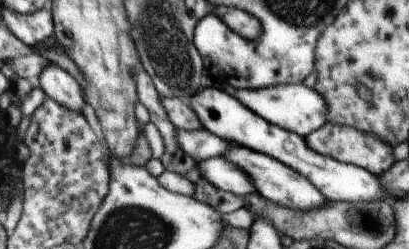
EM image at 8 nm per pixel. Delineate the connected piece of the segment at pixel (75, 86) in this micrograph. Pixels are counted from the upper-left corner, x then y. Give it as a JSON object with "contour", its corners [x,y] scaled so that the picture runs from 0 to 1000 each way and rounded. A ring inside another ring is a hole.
{"contour":[[[125,249],[100,285],[93,345],[134,414],[154,422],[164,446],[203,458],[203,434],[213,422],[213,406],[203,390],[200,349],[166,289],[159,289],[139,257]]]}

